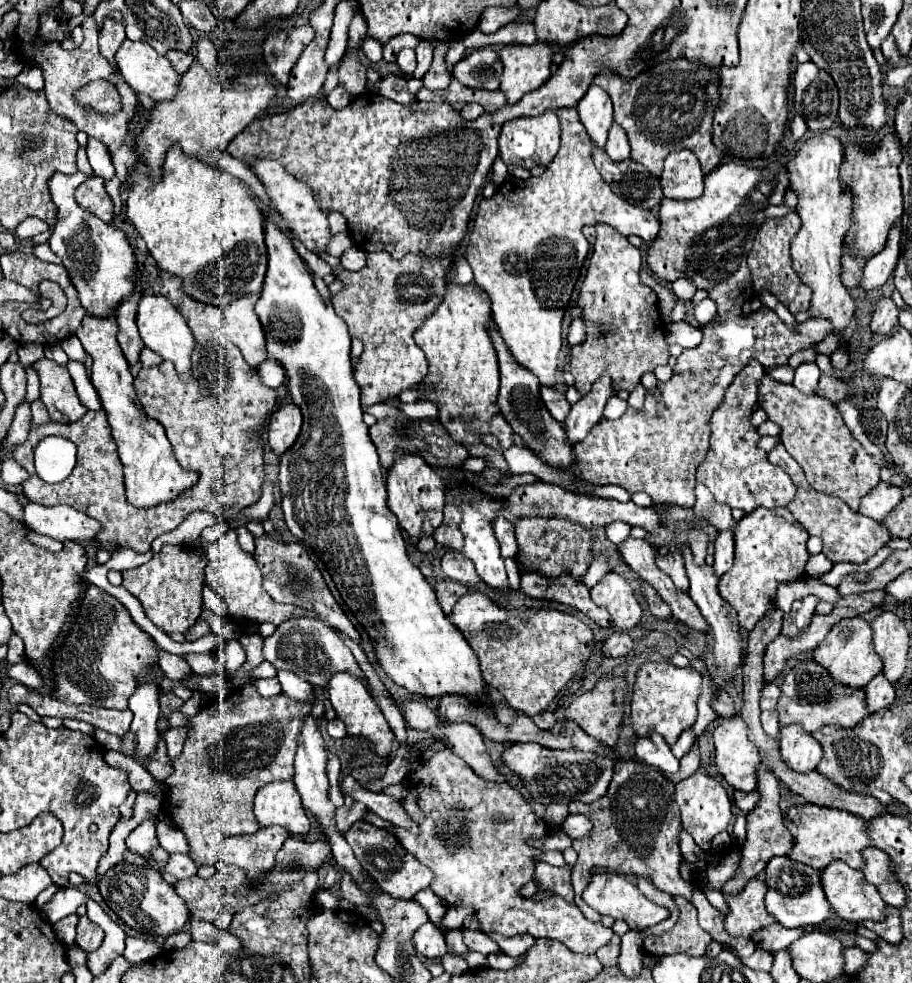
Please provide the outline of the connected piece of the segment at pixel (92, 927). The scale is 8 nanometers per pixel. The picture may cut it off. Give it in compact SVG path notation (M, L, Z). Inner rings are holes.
M80 916L78 926L76 926L76 944L84 952L92 952L92 950L100 948L102 940L104 940L104 930L100 926L96 926L94 922L90 922L88 916Z

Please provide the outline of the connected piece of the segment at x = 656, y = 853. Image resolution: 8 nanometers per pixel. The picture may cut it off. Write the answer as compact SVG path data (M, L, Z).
M620 760L618 764L614 764L614 776L608 786L608 794L594 804L580 804L580 802L570 804L570 814L584 814L592 822L592 834L588 838L574 840L574 844L572 844L572 848L578 852L578 862L572 868L571 873L571 882L576 894L574 901L588 920L600 922L602 918L581 897L594 872L606 870L606 872L616 872L616 874L624 874L624 876L646 876L646 878L650 878L654 888L658 888L662 892L668 892L672 896L682 896L686 900L692 898L692 892L694 892L692 884L682 880L680 872L678 872L678 866L682 862L680 848L678 848L678 836L680 836L682 824L680 824L678 804L674 798L674 782L666 780L662 774L650 770L648 766L644 766L640 762Z

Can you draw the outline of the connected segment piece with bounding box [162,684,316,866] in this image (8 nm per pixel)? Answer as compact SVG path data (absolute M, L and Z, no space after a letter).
M246 684L242 690L232 692L220 702L208 702L196 716L186 718L178 710L170 716L170 728L190 726L188 738L184 742L182 754L174 760L174 772L166 778L166 792L162 812L172 818L176 828L186 836L190 858L198 866L216 866L220 862L220 848L224 838L236 834L254 834L258 822L252 814L252 802L256 792L270 784L294 778L294 754L298 750L298 738L302 732L302 722L308 718L316 696L310 702L296 702L286 694L272 698L262 698L254 684Z

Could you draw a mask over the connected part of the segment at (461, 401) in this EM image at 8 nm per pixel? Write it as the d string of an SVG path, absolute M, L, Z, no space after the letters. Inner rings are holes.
M448 284L446 298L438 306L436 314L432 314L414 332L414 342L424 350L428 366L430 366L418 390L422 390L424 386L426 388L430 386L442 394L442 398L434 398L434 392L432 392L432 394L426 394L424 400L434 402L438 406L440 422L448 430L454 442L466 446L470 456L484 458L490 468L508 472L508 464L500 450L508 450L510 446L514 446L514 436L512 436L514 432L510 424L504 420L496 404L500 372L496 362L496 350L488 334L490 324L492 324L490 300L482 294L482 290L478 290L478 286ZM486 434L496 436L500 450L490 448L482 442L482 436Z

